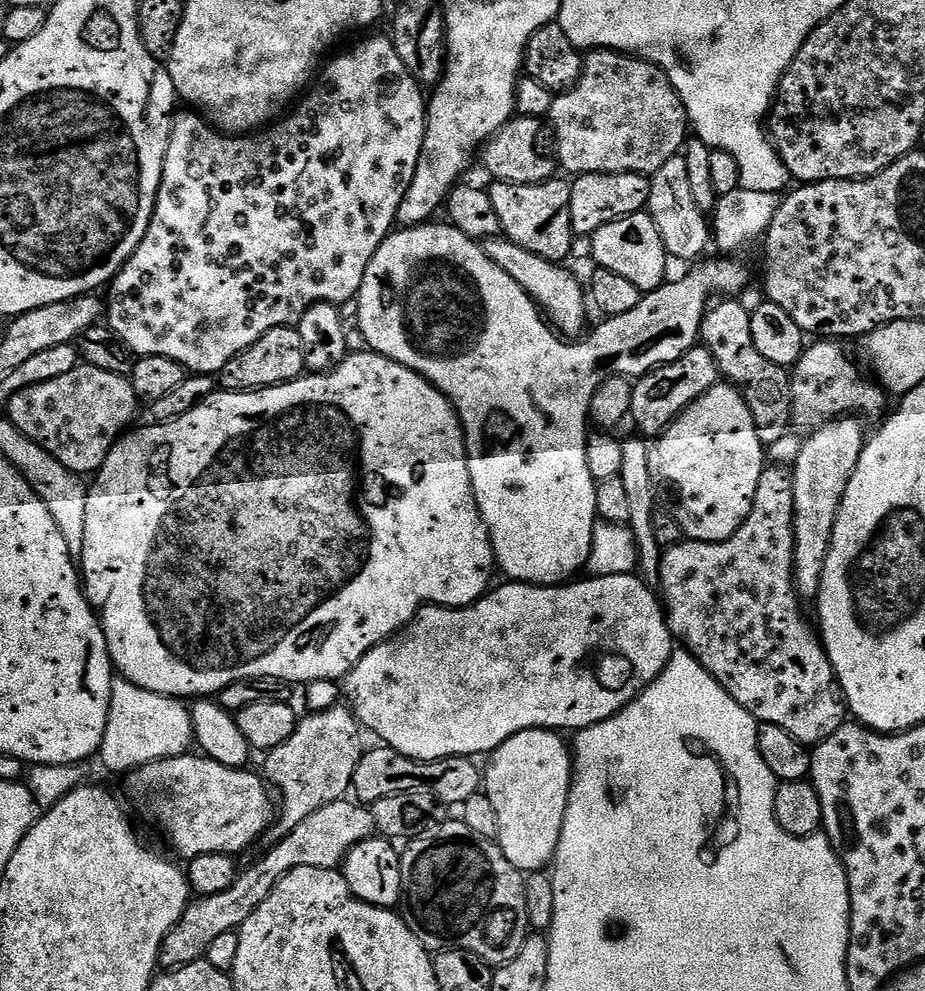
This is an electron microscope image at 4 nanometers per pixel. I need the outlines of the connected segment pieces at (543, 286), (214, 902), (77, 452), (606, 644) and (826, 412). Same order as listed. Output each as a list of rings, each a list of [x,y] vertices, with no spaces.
[[[503,235],[491,236],[483,241],[482,247],[490,262],[498,262],[498,266],[502,266],[502,270],[506,270],[506,274],[510,274],[510,278],[514,278],[518,286],[526,290],[526,294],[530,294],[530,298],[536,301],[557,333],[568,338],[585,335],[584,327],[588,324],[590,300],[586,295],[585,285],[580,285],[579,278],[574,273],[567,272],[563,263],[547,260],[538,254],[530,254],[530,250],[522,250],[522,246],[510,242]]]
[[[345,798],[338,802],[330,802],[330,806],[322,806],[322,810],[314,810],[310,818],[298,822],[286,838],[275,841],[272,849],[261,860],[256,860],[248,869],[241,871],[230,890],[222,890],[222,894],[210,894],[193,899],[182,918],[166,934],[160,947],[159,967],[164,970],[175,970],[193,964],[196,960],[207,957],[210,945],[227,932],[235,932],[250,918],[254,910],[278,886],[278,882],[286,874],[299,868],[334,868],[339,869],[354,846],[364,840],[373,839],[376,827],[371,807],[365,806],[355,799]]]
[[[80,362],[74,370],[70,370],[70,374],[62,374],[62,378],[50,378],[50,382],[26,386],[26,390],[14,393],[8,403],[6,419],[18,430],[22,430],[26,438],[42,446],[42,450],[62,462],[66,470],[84,478],[87,477],[87,472],[99,472],[102,462],[106,462],[106,454],[110,454],[117,440],[133,427],[132,419],[136,416],[136,407],[138,401],[129,377],[110,374],[106,370],[98,370],[98,366]]]
[[[639,575],[593,576],[585,579],[547,586],[504,582],[501,588],[493,587],[485,592],[481,600],[466,608],[444,608],[440,604],[423,605],[403,631],[368,651],[347,676],[343,677],[342,685],[344,684],[344,692],[348,695],[347,703],[352,713],[365,729],[372,728],[373,734],[380,739],[377,741],[411,760],[445,760],[451,756],[480,758],[483,752],[495,752],[511,736],[517,736],[527,728],[579,730],[598,722],[606,722],[614,714],[621,712],[641,692],[645,692],[650,682],[654,682],[654,678],[662,674],[662,670],[672,660],[674,637],[668,629],[666,612],[657,593],[652,593],[648,589],[651,587]]]
[[[820,338],[809,343],[799,362],[791,369],[792,422],[797,429],[815,430],[831,420],[853,414],[860,418],[885,415],[884,407],[890,401],[889,393],[871,375],[866,374],[863,367],[860,369],[855,364],[851,354],[840,344],[843,343],[832,338]]]

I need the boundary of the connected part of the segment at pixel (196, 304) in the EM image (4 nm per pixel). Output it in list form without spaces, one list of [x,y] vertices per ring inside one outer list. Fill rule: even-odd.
[[[387,35],[372,36],[369,40],[364,40],[361,44],[354,45],[349,52],[344,52],[341,56],[335,56],[336,55],[333,55],[331,59],[323,65],[318,79],[311,85],[307,95],[305,95],[287,115],[277,119],[275,122],[269,123],[263,130],[257,130],[251,134],[225,134],[213,127],[213,125],[196,110],[180,110],[172,117],[172,133],[170,134],[170,142],[166,150],[166,162],[162,170],[162,182],[158,190],[156,209],[150,218],[150,226],[146,230],[142,242],[138,242],[138,250],[134,250],[134,254],[122,267],[120,267],[120,273],[112,279],[112,283],[107,289],[107,292],[109,291],[108,300],[106,296],[107,327],[111,328],[113,334],[137,357],[157,356],[158,358],[174,358],[174,362],[178,362],[183,368],[187,368],[189,373],[218,374],[222,370],[222,366],[226,366],[226,362],[230,362],[230,358],[234,358],[234,354],[246,350],[246,346],[254,346],[254,342],[258,342],[258,338],[262,338],[262,334],[266,334],[266,330],[274,330],[278,326],[291,328],[299,325],[302,314],[306,314],[306,310],[310,310],[310,306],[314,306],[315,304],[335,304],[337,306],[344,306],[347,300],[355,301],[357,297],[359,297],[362,278],[366,278],[366,266],[370,266],[370,258],[374,258],[378,246],[382,246],[382,242],[393,231],[394,225],[396,224],[398,206],[402,206],[402,198],[406,198],[406,190],[410,190],[410,182],[414,178],[414,170],[418,170],[418,158],[422,154],[424,135],[428,129],[428,106],[426,103],[425,89],[410,74],[410,70],[406,70],[406,62],[402,62],[402,58],[398,58],[398,50],[393,46],[391,39],[389,39]]]

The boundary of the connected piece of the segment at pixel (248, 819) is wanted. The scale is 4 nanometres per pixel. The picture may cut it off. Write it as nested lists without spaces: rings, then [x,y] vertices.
[[[203,754],[192,755],[155,760],[127,773],[128,796],[154,823],[164,827],[177,857],[184,856],[185,861],[190,861],[195,856],[215,852],[241,854],[240,852],[246,851],[259,836],[263,837],[273,823],[274,800],[270,795],[269,785],[257,773],[256,777],[244,768],[222,766],[222,762],[209,760]]]

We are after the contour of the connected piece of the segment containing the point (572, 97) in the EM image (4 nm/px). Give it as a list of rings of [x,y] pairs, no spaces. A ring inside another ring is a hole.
[[[598,48],[584,56],[584,69],[580,81],[569,92],[559,93],[553,99],[547,119],[552,120],[552,128],[556,131],[554,155],[559,167],[563,171],[565,168],[566,171],[572,172],[571,174],[586,172],[655,174],[662,170],[662,166],[666,166],[666,162],[670,162],[670,158],[681,155],[690,136],[686,106],[666,73],[649,60],[613,52],[610,48]]]

